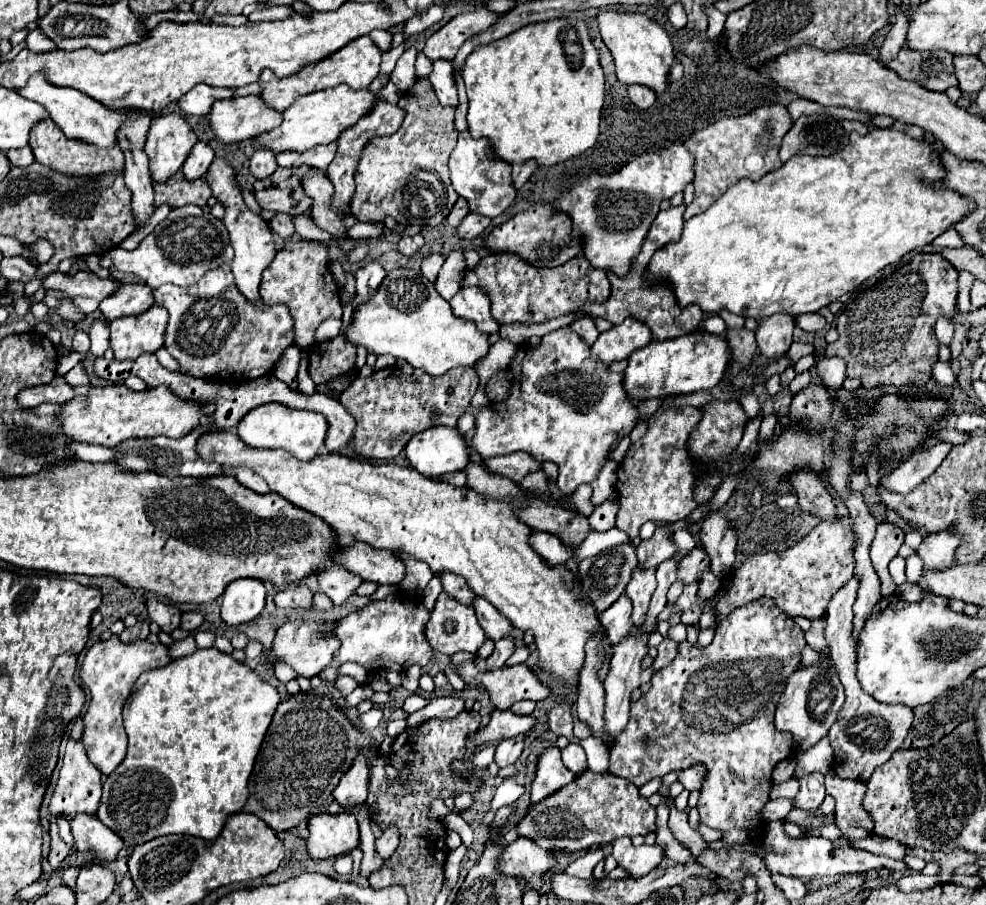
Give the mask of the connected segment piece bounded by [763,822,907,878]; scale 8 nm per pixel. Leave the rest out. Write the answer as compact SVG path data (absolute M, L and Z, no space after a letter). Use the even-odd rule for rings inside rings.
M769 822L765 828L765 838L763 842L773 848L765 856L765 864L771 874L787 874L787 876L797 876L797 878L823 878L823 876L841 876L841 874L855 874L855 872L869 872L869 870L879 870L879 868L893 868L905 872L903 862L895 862L887 856L875 856L865 850L857 850L853 846L833 846L831 840L827 838L789 838L783 830L783 822Z

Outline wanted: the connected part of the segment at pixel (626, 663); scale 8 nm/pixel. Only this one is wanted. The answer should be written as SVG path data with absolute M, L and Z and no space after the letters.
M647 634L623 638L613 648L613 658L609 662L609 674L605 678L605 692L607 692L607 702L605 702L605 730L609 732L611 740L615 740L617 734L623 732L625 726L627 726L629 706L631 706L631 692L635 688L639 688L641 684L649 682L651 676L655 674L653 668L647 668L647 670L641 668L641 660L643 660L643 656L647 656L647 638L649 638Z

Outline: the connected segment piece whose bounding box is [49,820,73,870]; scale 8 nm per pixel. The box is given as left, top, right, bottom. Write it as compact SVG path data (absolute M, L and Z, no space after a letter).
M55 820L51 822L51 830L49 830L49 834L51 834L51 852L49 852L49 864L51 864L51 868L53 868L53 870L57 870L57 868L59 868L59 864L61 864L61 860L65 860L65 858L67 858L67 856L73 852L73 848L61 840Z

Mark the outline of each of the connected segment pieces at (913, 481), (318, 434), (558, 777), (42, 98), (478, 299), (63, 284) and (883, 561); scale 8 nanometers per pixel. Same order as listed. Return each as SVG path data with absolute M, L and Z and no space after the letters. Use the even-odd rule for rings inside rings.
M941 440L933 448L915 452L897 470L893 470L889 476L881 478L879 486L893 490L893 492L901 492L901 494L911 492L917 484L921 484L927 476L931 476L937 470L937 466L945 460L945 456L949 454L951 448L953 448L951 442Z
M263 404L251 410L237 426L239 438L253 448L283 448L291 452L299 460L313 460L325 444L327 434L327 418L319 412L295 410L283 404Z
M557 746L547 748L537 764L537 774L531 784L531 804L545 800L549 794L557 792L561 786L567 786L575 778L561 762L561 750Z
M43 72L33 74L23 88L17 88L17 92L23 98L41 104L49 112L51 120L61 128L61 132L67 138L77 138L77 140L83 140L83 142L89 142L89 144L95 144L95 146L103 146L103 148L117 142L117 130L123 124L125 114L121 114L117 110L105 108L101 102L85 96L83 92L77 92L73 88L53 86L53 84L49 84L45 80L45 74Z
M463 286L449 300L449 306L461 318L473 320L481 332L495 334L499 330L499 324L493 320L491 312L489 312L489 298L483 290L477 290L477 286L469 286L469 288Z
M55 272L43 280L45 288L61 290L71 296L73 304L81 308L85 314L93 314L101 300L113 296L121 288L121 280L117 278L99 278L93 272L77 272L75 276Z
M881 522L877 526L877 534L870 548L870 558L873 568L881 583L881 595L890 596L895 594L897 585L893 582L889 573L889 562L897 556L899 548L903 544L903 530L895 524Z

